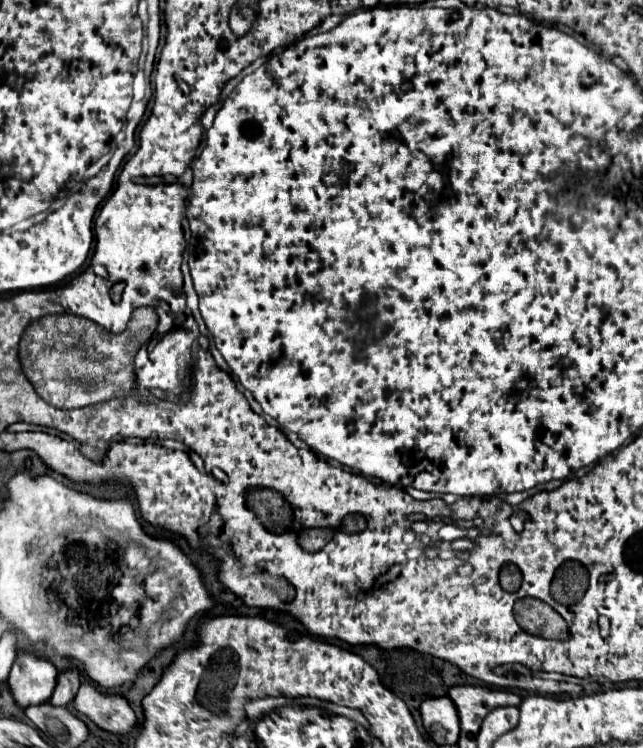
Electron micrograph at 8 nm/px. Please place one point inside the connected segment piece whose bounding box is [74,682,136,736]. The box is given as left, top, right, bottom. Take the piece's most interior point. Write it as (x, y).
(110, 713)

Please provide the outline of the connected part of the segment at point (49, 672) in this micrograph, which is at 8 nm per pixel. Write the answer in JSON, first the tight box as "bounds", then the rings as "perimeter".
{"bounds":[8,654,58,710],"perimeter":[[[18,654],[8,678],[14,702],[22,710],[48,702],[56,686],[56,676],[58,672],[50,660],[32,654]]]}

